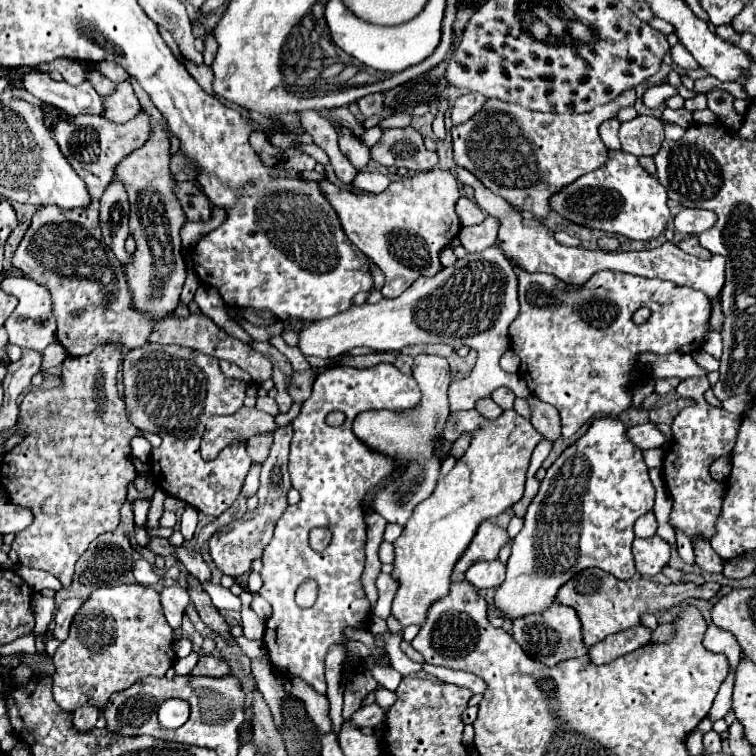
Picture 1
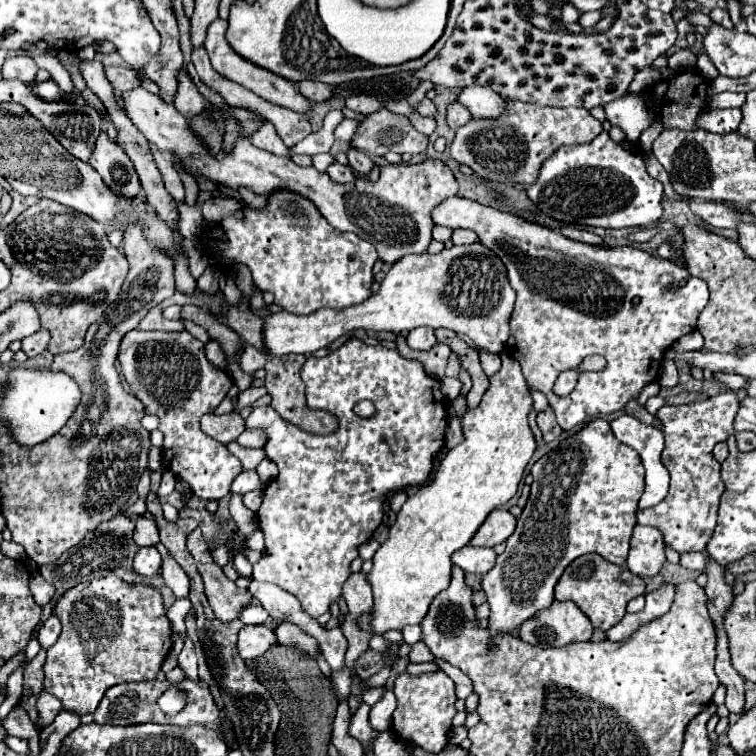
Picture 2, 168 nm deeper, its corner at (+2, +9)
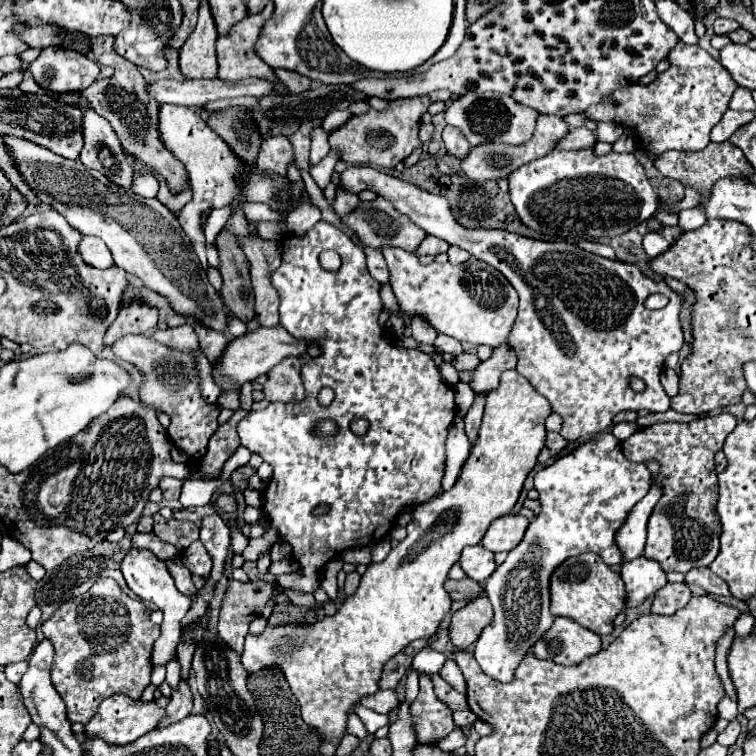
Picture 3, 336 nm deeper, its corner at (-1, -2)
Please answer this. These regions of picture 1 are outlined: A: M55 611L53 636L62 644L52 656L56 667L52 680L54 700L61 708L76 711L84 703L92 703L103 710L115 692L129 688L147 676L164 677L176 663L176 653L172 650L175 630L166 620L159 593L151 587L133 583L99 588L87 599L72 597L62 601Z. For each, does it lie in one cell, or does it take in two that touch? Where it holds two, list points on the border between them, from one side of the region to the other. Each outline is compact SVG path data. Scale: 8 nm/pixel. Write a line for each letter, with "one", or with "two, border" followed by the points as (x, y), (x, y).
A: two, border (85, 599), (71, 621), (67, 636), (61, 641)

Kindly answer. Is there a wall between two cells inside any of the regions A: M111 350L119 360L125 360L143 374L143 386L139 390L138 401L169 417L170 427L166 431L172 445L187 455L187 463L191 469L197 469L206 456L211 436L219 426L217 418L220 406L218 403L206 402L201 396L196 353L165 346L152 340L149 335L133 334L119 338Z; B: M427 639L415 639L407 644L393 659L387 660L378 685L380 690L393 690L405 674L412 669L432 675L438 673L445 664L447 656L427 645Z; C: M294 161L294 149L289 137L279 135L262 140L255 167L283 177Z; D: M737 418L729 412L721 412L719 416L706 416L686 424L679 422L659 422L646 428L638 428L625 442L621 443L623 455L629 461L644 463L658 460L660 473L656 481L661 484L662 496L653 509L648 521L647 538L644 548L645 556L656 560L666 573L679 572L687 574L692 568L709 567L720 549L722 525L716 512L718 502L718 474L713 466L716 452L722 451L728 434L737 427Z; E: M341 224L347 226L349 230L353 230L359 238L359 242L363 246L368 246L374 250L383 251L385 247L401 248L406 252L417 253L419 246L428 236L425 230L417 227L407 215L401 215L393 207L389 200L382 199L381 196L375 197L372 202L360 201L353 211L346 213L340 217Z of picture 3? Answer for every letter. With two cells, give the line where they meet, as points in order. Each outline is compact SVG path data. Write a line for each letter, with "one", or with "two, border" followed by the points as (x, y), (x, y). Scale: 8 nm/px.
A: one
B: two, border (426, 645), (412, 658), (412, 668)
C: one
D: one
E: one

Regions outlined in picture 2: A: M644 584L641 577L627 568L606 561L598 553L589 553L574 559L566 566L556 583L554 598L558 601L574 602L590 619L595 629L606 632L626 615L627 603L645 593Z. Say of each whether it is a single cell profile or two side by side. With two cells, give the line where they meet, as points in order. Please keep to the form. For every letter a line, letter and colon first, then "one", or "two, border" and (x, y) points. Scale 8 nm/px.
A: one

